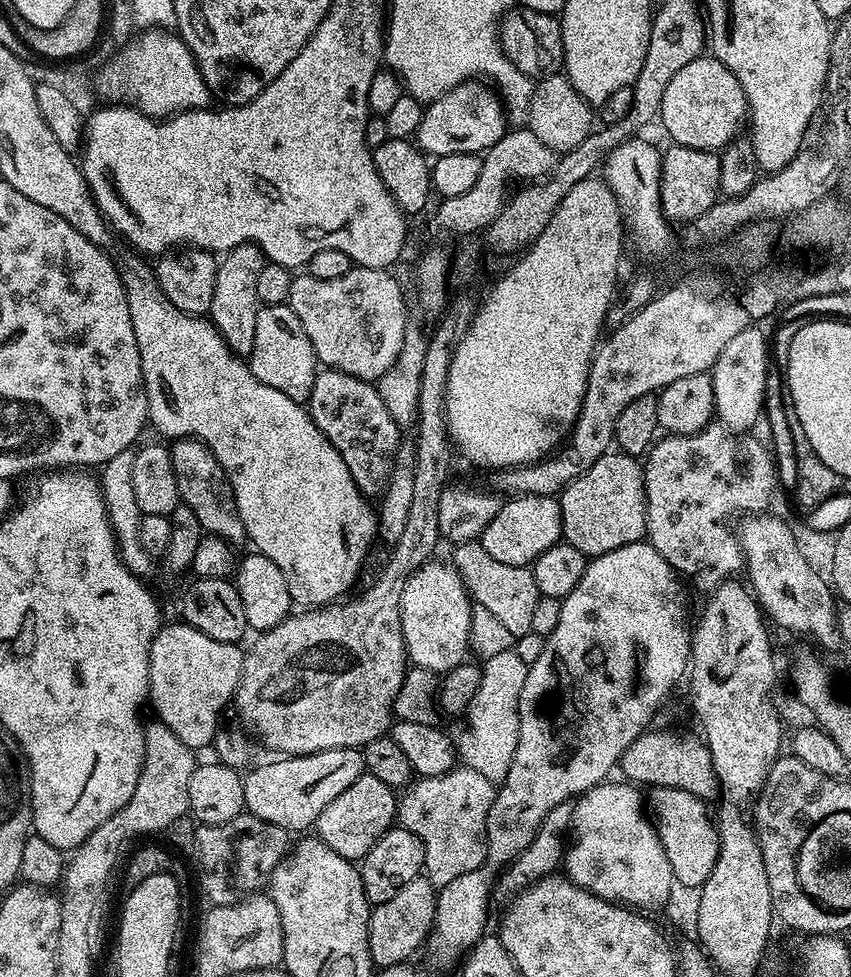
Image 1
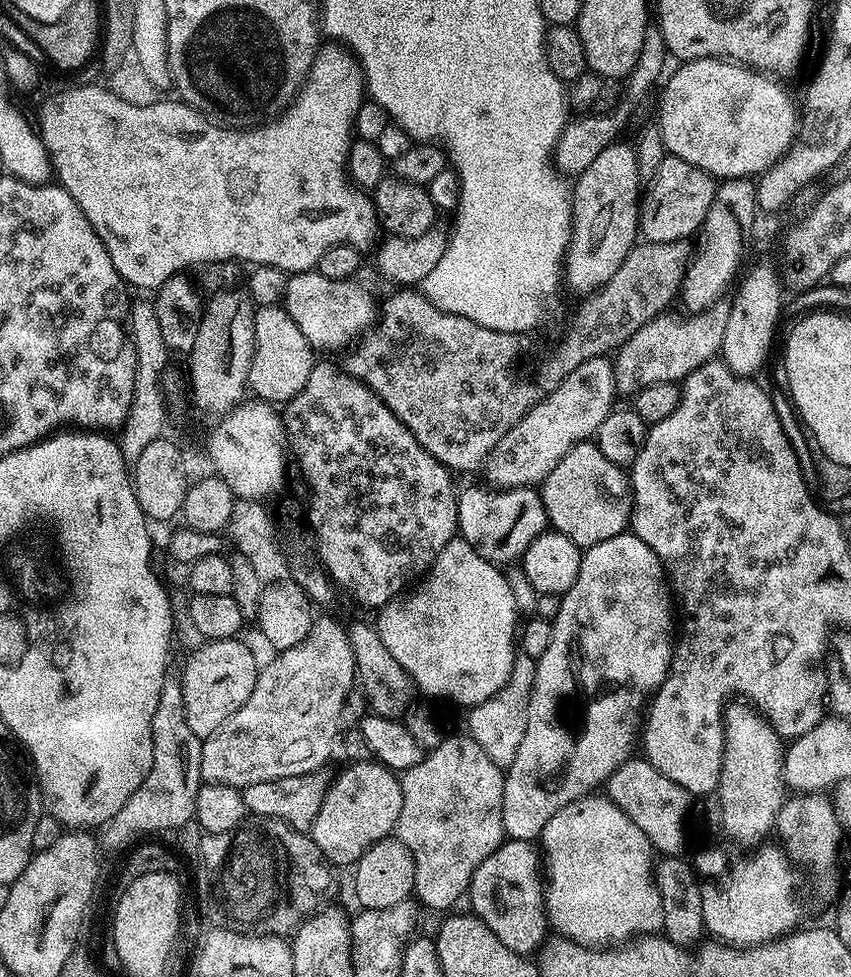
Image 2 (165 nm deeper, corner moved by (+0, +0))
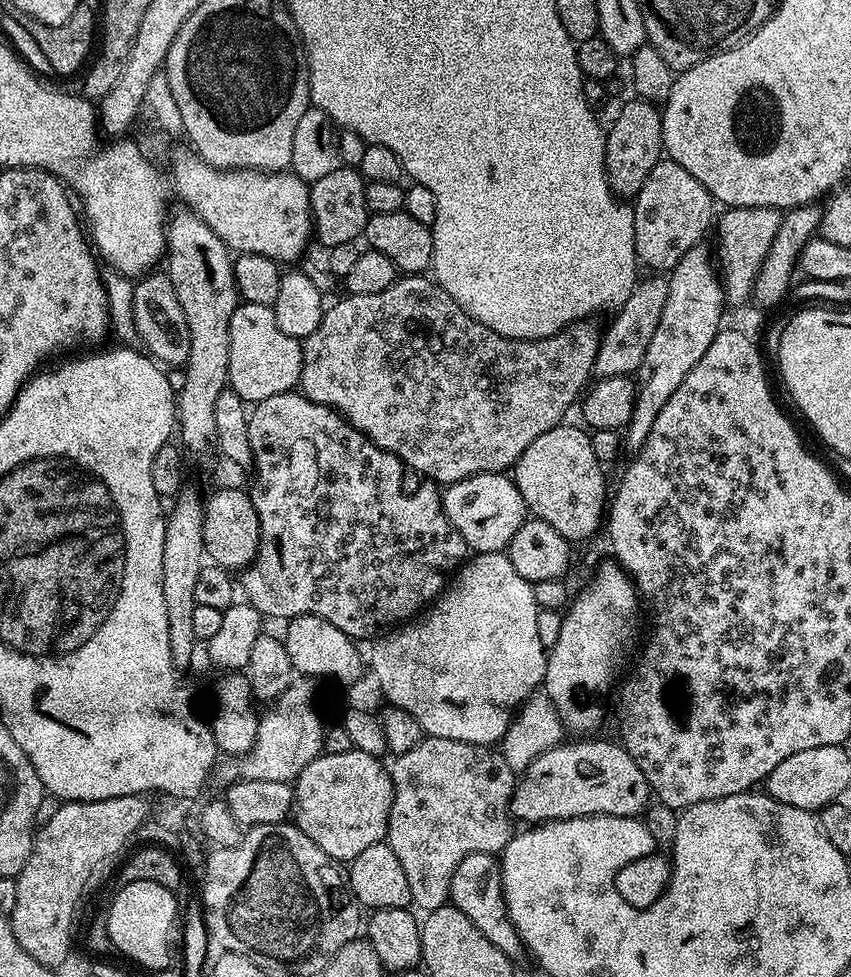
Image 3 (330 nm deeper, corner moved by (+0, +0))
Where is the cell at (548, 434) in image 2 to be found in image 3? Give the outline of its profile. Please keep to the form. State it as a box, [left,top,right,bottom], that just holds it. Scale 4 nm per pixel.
[594,275,668,377]

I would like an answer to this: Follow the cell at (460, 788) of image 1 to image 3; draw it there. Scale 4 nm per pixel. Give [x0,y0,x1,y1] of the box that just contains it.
[386,736,518,914]

